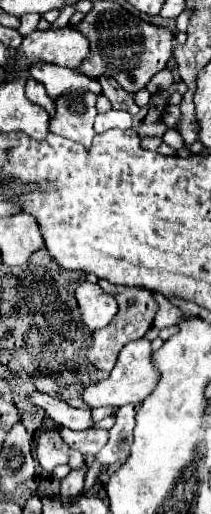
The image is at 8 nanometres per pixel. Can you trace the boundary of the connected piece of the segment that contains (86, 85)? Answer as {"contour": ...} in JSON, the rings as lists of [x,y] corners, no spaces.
{"contour":[[[39,63],[39,65],[31,67],[31,77],[35,81],[39,81],[41,85],[45,85],[47,95],[51,97],[53,103],[55,103],[55,99],[59,99],[59,95],[63,95],[67,91],[91,91],[95,95],[101,95],[99,81],[89,79],[73,69],[67,69],[67,67]]]}

